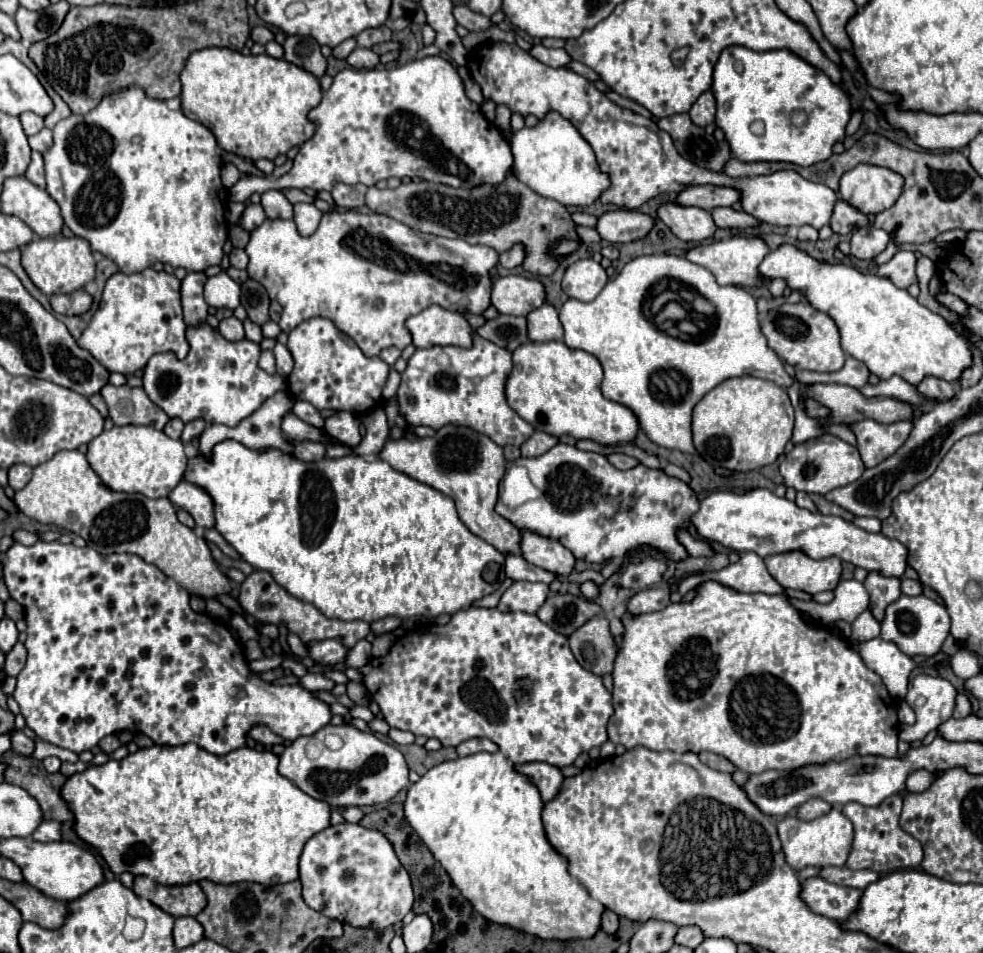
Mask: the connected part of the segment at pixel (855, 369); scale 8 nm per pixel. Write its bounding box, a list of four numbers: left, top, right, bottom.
[794,357,870,387]

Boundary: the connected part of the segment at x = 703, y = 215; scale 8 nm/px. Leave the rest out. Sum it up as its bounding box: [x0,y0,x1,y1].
[658,201,716,241]

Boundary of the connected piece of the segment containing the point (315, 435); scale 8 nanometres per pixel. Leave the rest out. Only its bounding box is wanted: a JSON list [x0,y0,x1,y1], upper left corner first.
[282,413,330,445]

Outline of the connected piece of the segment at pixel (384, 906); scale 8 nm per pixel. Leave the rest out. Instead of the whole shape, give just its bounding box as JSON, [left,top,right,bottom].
[300,823,414,929]

